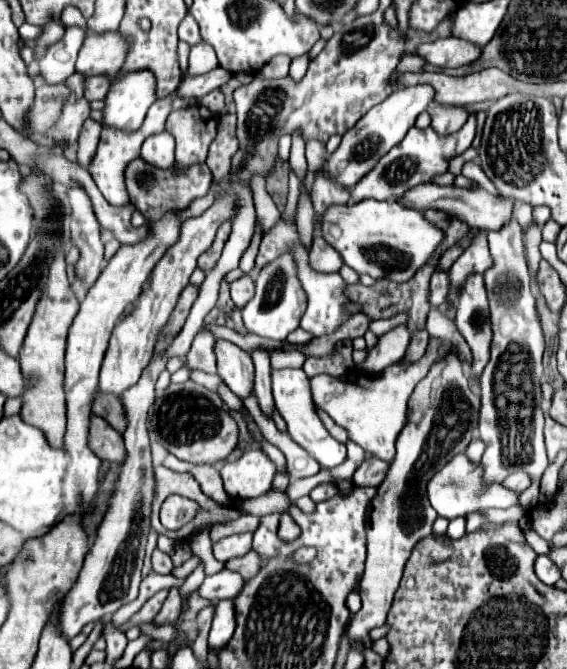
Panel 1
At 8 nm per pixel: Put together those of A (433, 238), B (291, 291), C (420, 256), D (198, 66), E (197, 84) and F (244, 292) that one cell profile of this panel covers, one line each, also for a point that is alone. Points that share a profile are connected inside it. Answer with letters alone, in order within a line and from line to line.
A C
B
D
E
F

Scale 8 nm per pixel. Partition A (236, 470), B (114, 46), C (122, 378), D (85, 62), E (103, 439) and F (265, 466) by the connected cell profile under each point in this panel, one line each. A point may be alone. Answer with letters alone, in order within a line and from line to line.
A F
B D
C
E

